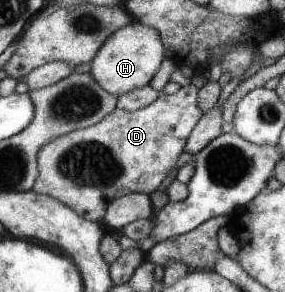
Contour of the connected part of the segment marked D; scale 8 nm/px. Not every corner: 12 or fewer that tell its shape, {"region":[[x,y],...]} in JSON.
{"region":[[190,83],[39,151],[32,190],[84,219],[174,169],[202,117]]}

